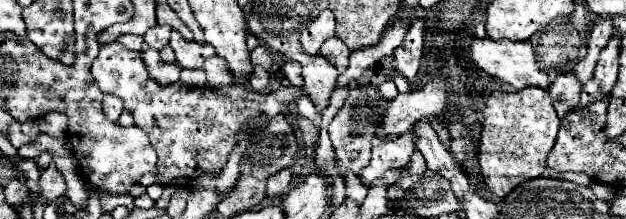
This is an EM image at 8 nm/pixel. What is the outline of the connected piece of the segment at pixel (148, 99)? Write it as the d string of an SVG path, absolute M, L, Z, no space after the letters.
M109 42L103 44L99 50L99 56L95 58L93 66L91 66L91 74L95 78L95 82L99 84L99 88L105 94L115 94L121 100L125 100L125 108L135 116L135 124L141 126L151 140L151 146L155 148L157 156L159 156L159 164L157 170L161 174L161 178L157 180L159 184L169 184L173 178L199 178L205 172L213 172L219 174L225 164L227 164L227 156L235 146L237 140L237 132L241 128L245 128L247 120L251 116L257 114L267 114L267 118L273 118L277 114L283 112L283 106L287 106L289 102L295 102L301 94L303 88L293 88L290 86L281 86L277 92L273 94L259 94L253 92L241 84L235 86L227 86L227 88L187 88L181 82L175 82L173 86L159 86L145 70L145 64L141 64L141 52L133 52L127 50L123 44L119 42Z

